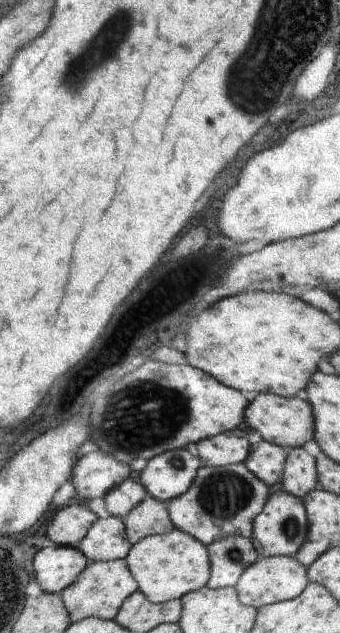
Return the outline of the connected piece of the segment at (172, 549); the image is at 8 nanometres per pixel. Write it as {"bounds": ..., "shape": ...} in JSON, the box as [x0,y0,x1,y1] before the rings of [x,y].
{"bounds":[126,529,211,603],"shape":[[[173,529],[165,535],[151,535],[131,546],[126,556],[127,566],[147,600],[165,603],[180,599],[188,592],[203,588],[211,576],[206,546],[182,530]]]}

